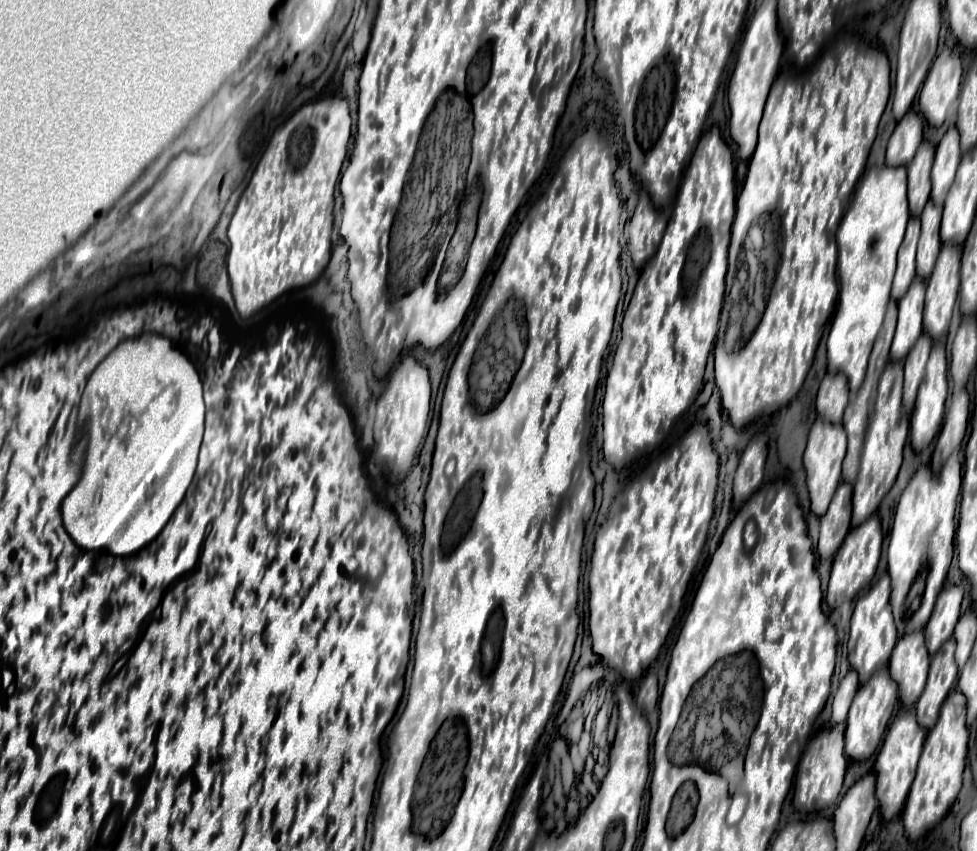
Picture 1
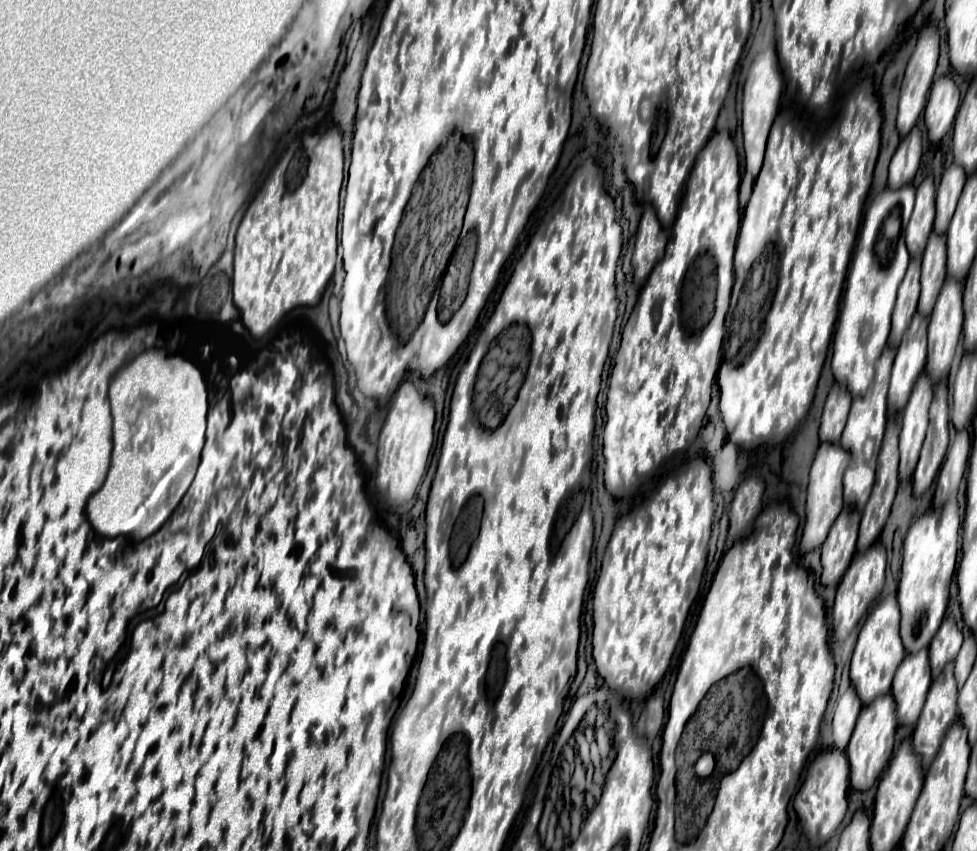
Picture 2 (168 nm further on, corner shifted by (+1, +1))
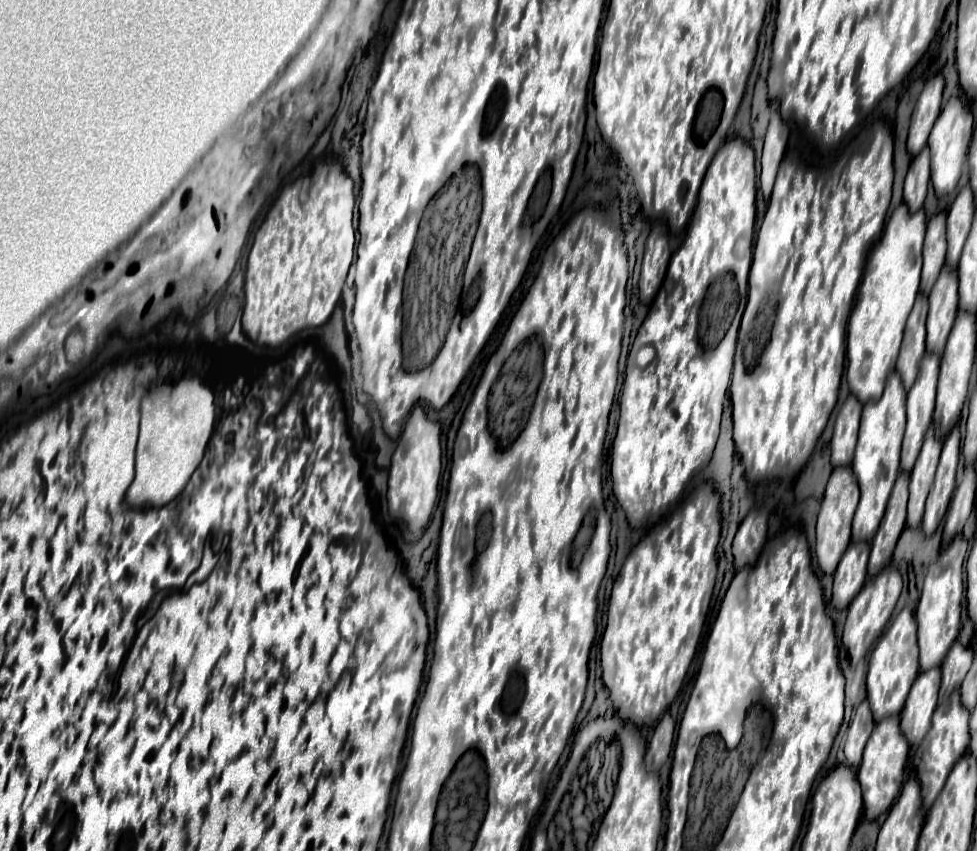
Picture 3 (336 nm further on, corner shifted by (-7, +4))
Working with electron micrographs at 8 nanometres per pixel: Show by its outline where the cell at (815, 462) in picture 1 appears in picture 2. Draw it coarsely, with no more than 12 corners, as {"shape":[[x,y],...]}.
{"shape":[[820,444],[808,484],[802,556],[838,518],[850,454]]}

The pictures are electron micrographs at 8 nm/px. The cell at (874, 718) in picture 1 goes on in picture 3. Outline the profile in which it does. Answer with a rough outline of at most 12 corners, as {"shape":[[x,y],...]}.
{"shape":[[900,715],[876,723],[858,783],[864,817],[886,811],[904,783]]}

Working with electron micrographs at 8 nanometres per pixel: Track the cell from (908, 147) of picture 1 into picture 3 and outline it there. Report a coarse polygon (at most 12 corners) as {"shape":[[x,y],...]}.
{"shape":[[930,149],[910,163],[904,203],[914,213],[924,205],[930,179]]}

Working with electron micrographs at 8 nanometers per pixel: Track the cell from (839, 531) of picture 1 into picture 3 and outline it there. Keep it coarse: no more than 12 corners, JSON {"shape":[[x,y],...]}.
{"shape":[[850,543],[834,571],[832,603],[848,607],[864,585],[870,543]]}

